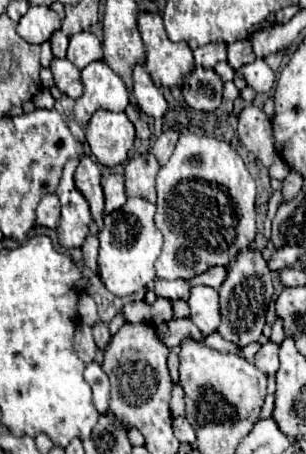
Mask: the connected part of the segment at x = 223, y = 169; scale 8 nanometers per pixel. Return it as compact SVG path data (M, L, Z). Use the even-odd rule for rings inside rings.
M185 133L179 137L171 159L157 173L157 213L155 223L165 235L165 247L155 261L157 279L191 279L213 265L227 267L241 249L255 239L255 179L249 175L241 155L225 141L209 135Z

